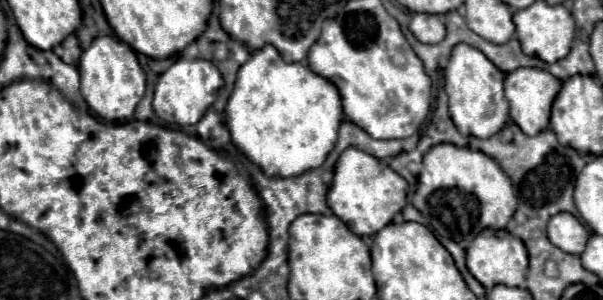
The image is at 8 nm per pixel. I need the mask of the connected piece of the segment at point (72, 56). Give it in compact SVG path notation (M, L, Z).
M70 34L62 44L60 44L60 58L66 64L78 64L78 58L82 54L82 48L78 44L78 38L74 34Z

